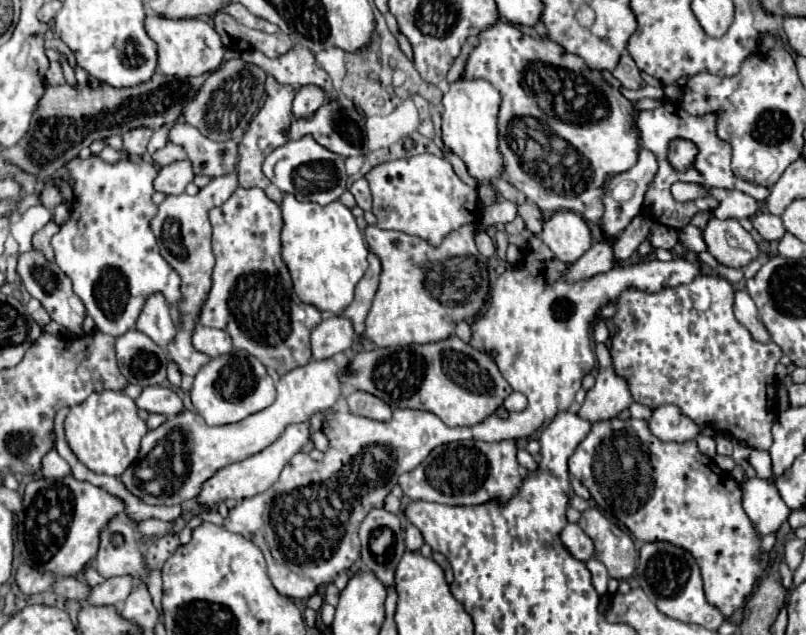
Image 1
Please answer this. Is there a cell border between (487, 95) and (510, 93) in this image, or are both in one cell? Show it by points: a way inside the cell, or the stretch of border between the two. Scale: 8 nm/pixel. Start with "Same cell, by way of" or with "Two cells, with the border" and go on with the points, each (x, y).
Two cells, with the border (460, 79), (486, 80), (501, 94), (502, 102), (498, 127), (499, 146), (501, 154), (504, 154), (505, 159), (505, 174)

